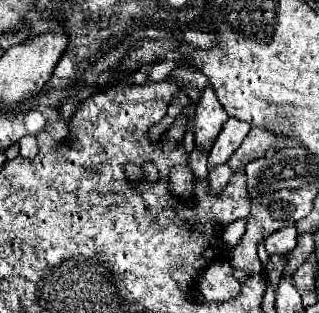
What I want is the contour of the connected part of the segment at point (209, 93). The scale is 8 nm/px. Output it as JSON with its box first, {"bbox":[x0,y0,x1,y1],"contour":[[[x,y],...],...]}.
{"bbox":[192,86,228,152],"contour":[[[208,86],[200,96],[200,102],[196,104],[194,122],[192,122],[196,148],[200,148],[202,152],[210,152],[226,120],[228,120],[226,110],[220,108],[218,98],[214,96],[214,90]]]}

